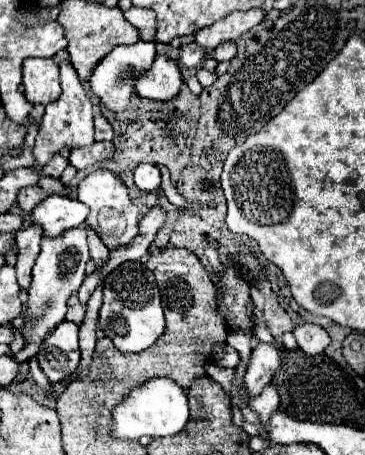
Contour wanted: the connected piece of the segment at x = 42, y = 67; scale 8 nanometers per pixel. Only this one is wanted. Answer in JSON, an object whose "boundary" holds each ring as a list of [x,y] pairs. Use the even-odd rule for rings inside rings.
{"boundary":[[[28,57],[22,65],[22,83],[28,101],[50,103],[60,97],[60,77],[54,59]]]}

